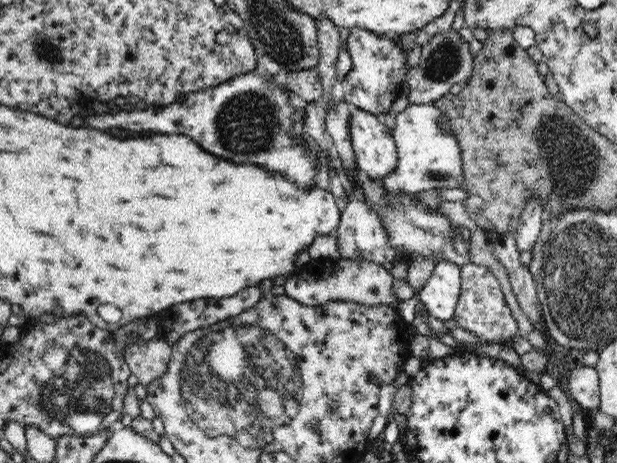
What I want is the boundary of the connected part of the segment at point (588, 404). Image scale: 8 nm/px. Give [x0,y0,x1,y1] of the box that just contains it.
[569,367,600,409]

